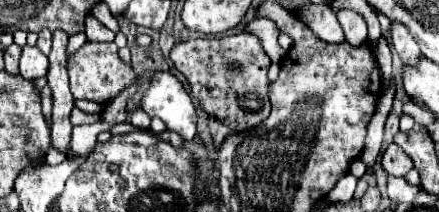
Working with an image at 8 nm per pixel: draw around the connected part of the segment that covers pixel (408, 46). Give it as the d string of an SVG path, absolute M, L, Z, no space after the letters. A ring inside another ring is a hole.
M391 22L389 34L391 34L391 42L393 42L397 54L401 56L401 60L405 64L417 64L417 60L421 58L421 52L419 52L415 38L409 34L409 30L397 22Z

